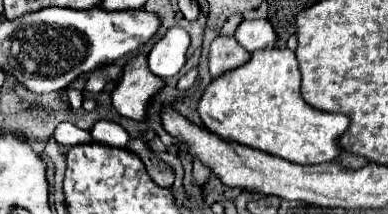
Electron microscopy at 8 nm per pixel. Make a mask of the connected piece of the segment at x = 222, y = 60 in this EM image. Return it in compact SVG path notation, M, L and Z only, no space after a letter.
M219 35L211 43L209 51L209 71L213 77L219 77L223 71L241 67L243 63L249 61L249 53L237 43L235 37L223 37Z

